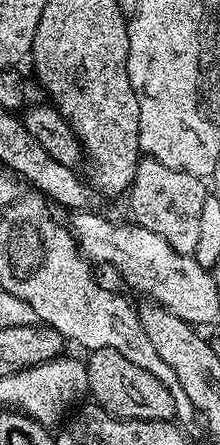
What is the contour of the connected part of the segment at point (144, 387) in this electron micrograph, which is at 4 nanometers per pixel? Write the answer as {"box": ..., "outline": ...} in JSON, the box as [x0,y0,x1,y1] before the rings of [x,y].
{"box":[85,349,175,421],"outline":[[[96,349],[89,357],[85,362],[88,393],[103,409],[107,409],[116,417],[127,417],[137,421],[175,420],[172,395],[168,387],[164,387],[164,383],[156,379],[156,375],[144,371],[144,367],[136,367],[132,359],[124,359],[124,355],[120,355],[120,351],[115,349]]]}

